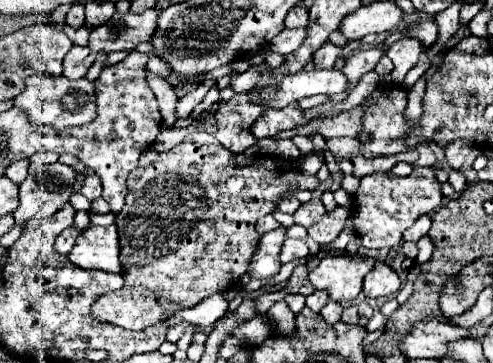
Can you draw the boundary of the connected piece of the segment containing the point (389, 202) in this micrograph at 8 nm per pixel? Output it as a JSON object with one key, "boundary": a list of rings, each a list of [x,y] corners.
{"boundary":[[[416,166],[410,176],[394,176],[392,172],[372,172],[360,180],[358,190],[352,194],[356,210],[354,232],[360,236],[364,248],[394,248],[402,240],[402,232],[410,228],[420,216],[438,210],[442,204],[440,182],[434,178],[432,168]]]}

